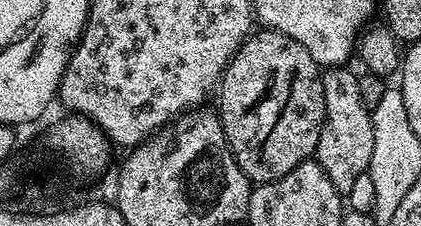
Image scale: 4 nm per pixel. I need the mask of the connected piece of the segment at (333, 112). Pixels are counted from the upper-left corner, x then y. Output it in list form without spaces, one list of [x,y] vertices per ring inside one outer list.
[[[345,65],[332,66],[322,70],[324,88],[324,124],[316,151],[316,161],[322,165],[328,180],[345,196],[356,181],[356,176],[367,173],[372,160],[371,109],[360,96],[359,75],[353,74]]]

